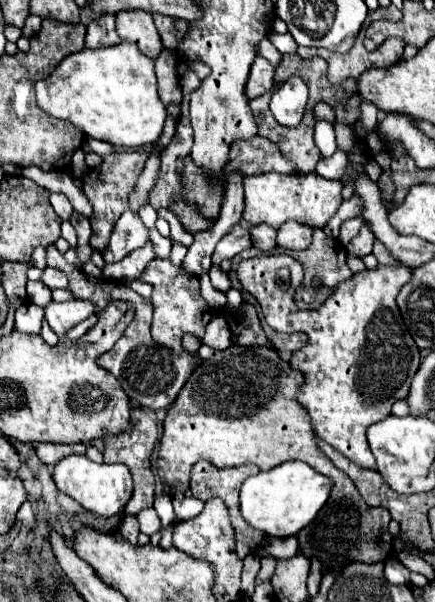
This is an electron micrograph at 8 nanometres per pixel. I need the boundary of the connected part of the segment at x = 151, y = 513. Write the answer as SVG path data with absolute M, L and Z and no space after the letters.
M145 508L137 514L137 520L139 520L139 526L141 526L141 532L147 534L147 536L153 536L159 528L161 528L161 522L159 522L159 516L155 512L155 508Z

